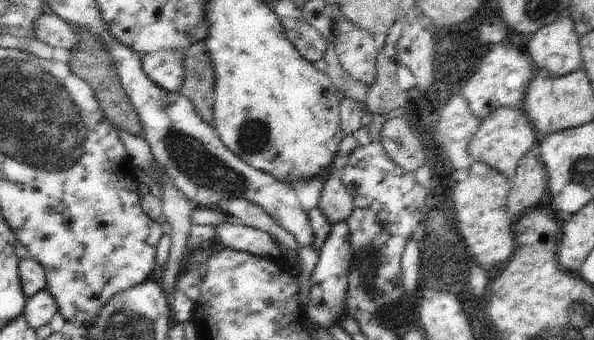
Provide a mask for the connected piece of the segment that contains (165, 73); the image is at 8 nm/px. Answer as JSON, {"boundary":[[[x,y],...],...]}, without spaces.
{"boundary":[[[159,49],[155,53],[149,53],[141,59],[141,69],[143,73],[161,89],[169,93],[179,93],[185,77],[183,69],[183,51],[169,51],[169,49]]]}

